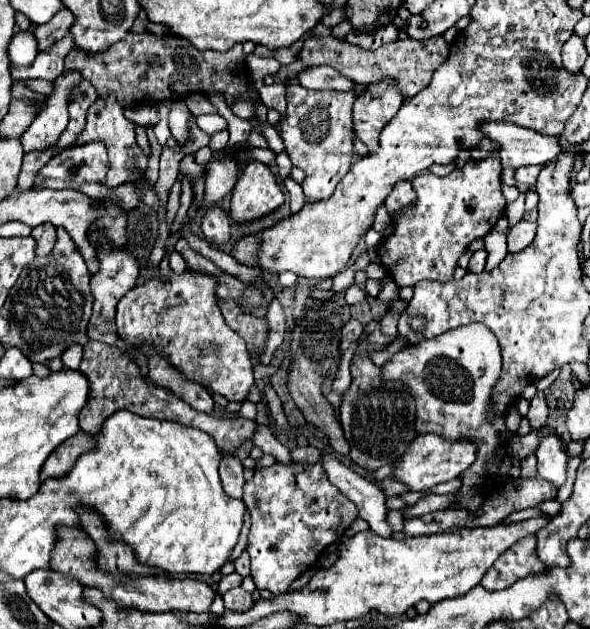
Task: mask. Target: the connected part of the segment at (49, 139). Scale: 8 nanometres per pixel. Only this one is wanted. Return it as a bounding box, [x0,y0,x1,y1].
[20,72,82,152]

